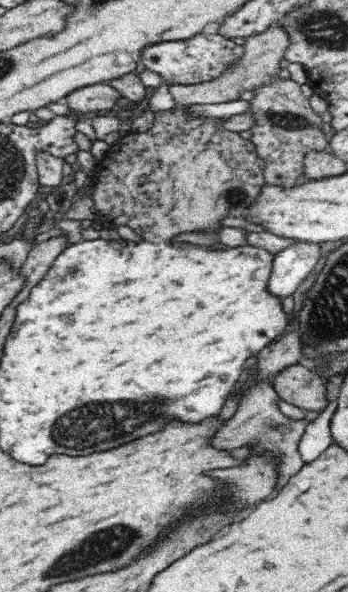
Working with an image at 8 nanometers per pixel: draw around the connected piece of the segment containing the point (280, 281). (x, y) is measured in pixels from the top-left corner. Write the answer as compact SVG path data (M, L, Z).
M299 241L274 254L267 290L281 299L292 295L319 259L319 243L306 241Z

